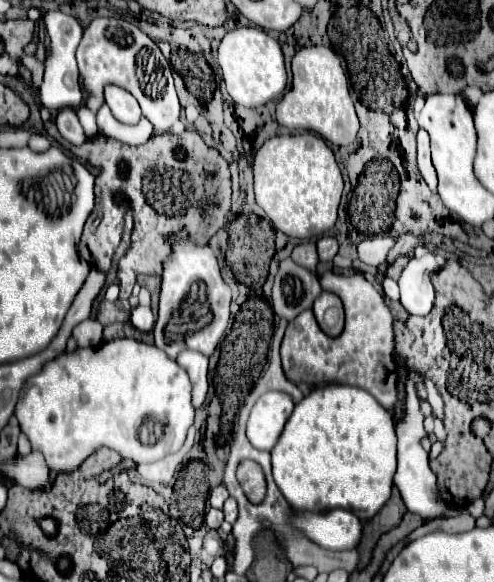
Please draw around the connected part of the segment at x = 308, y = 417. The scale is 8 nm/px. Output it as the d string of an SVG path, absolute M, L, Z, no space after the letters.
M344 384L316 388L296 404L278 444L272 448L272 472L280 492L296 510L326 512L332 508L348 508L360 520L372 520L392 492L392 478L396 472L394 420L390 412L362 388Z

